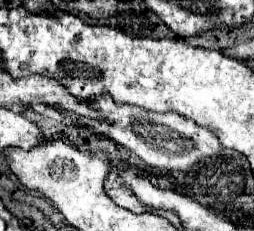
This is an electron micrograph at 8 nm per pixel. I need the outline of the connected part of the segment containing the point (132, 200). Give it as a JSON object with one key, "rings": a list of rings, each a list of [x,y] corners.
{"rings":[[[114,173],[106,179],[106,193],[116,201],[116,205],[120,205],[124,209],[130,209],[132,213],[140,213],[142,211],[142,205],[136,201],[136,197],[132,195],[132,191],[128,187],[120,185],[116,181],[116,175]]]}

